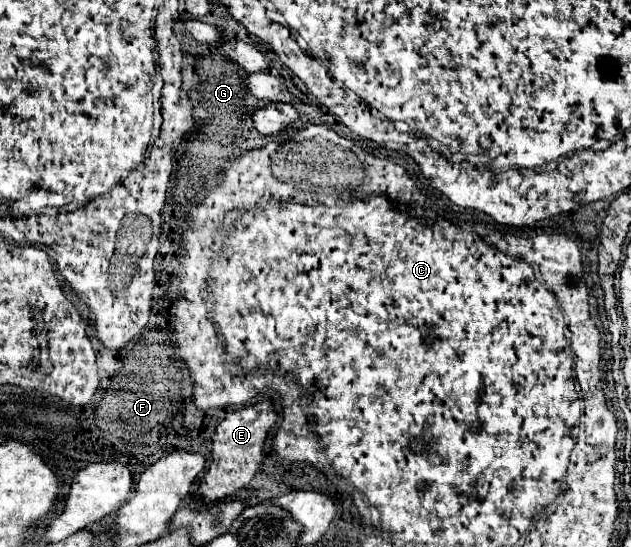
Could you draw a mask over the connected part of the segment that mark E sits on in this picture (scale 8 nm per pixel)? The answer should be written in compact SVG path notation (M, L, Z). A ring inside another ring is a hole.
M263 399L255 405L247 405L239 411L229 413L219 425L213 435L213 449L211 449L211 465L207 473L203 473L197 495L205 501L221 501L227 495L233 495L235 491L249 485L249 481L255 477L261 459L263 459L263 443L269 433L269 429L275 425L277 413L273 409L271 399Z

